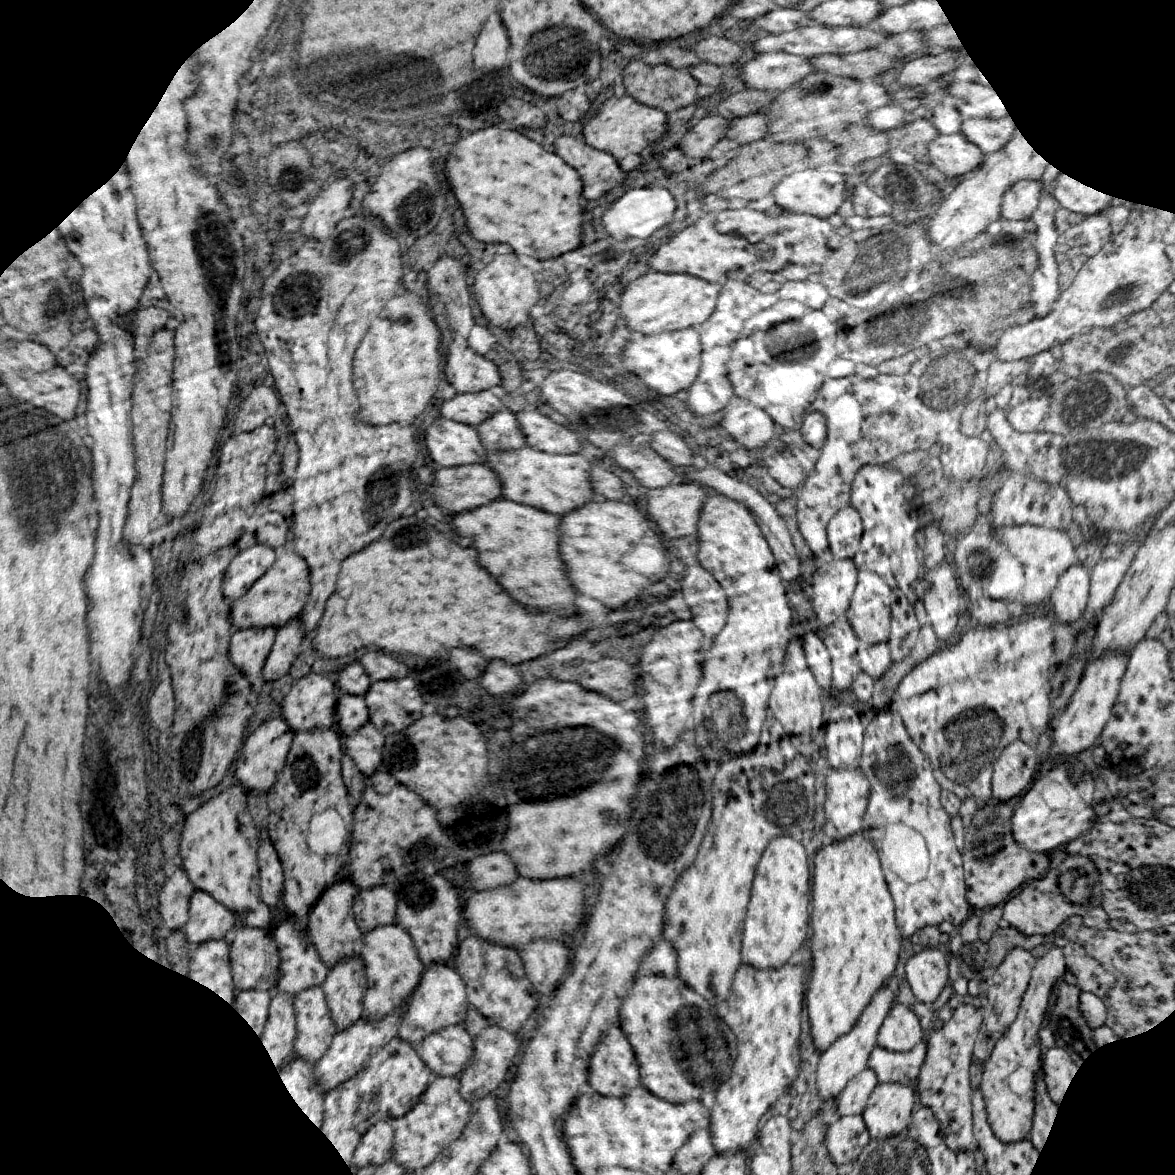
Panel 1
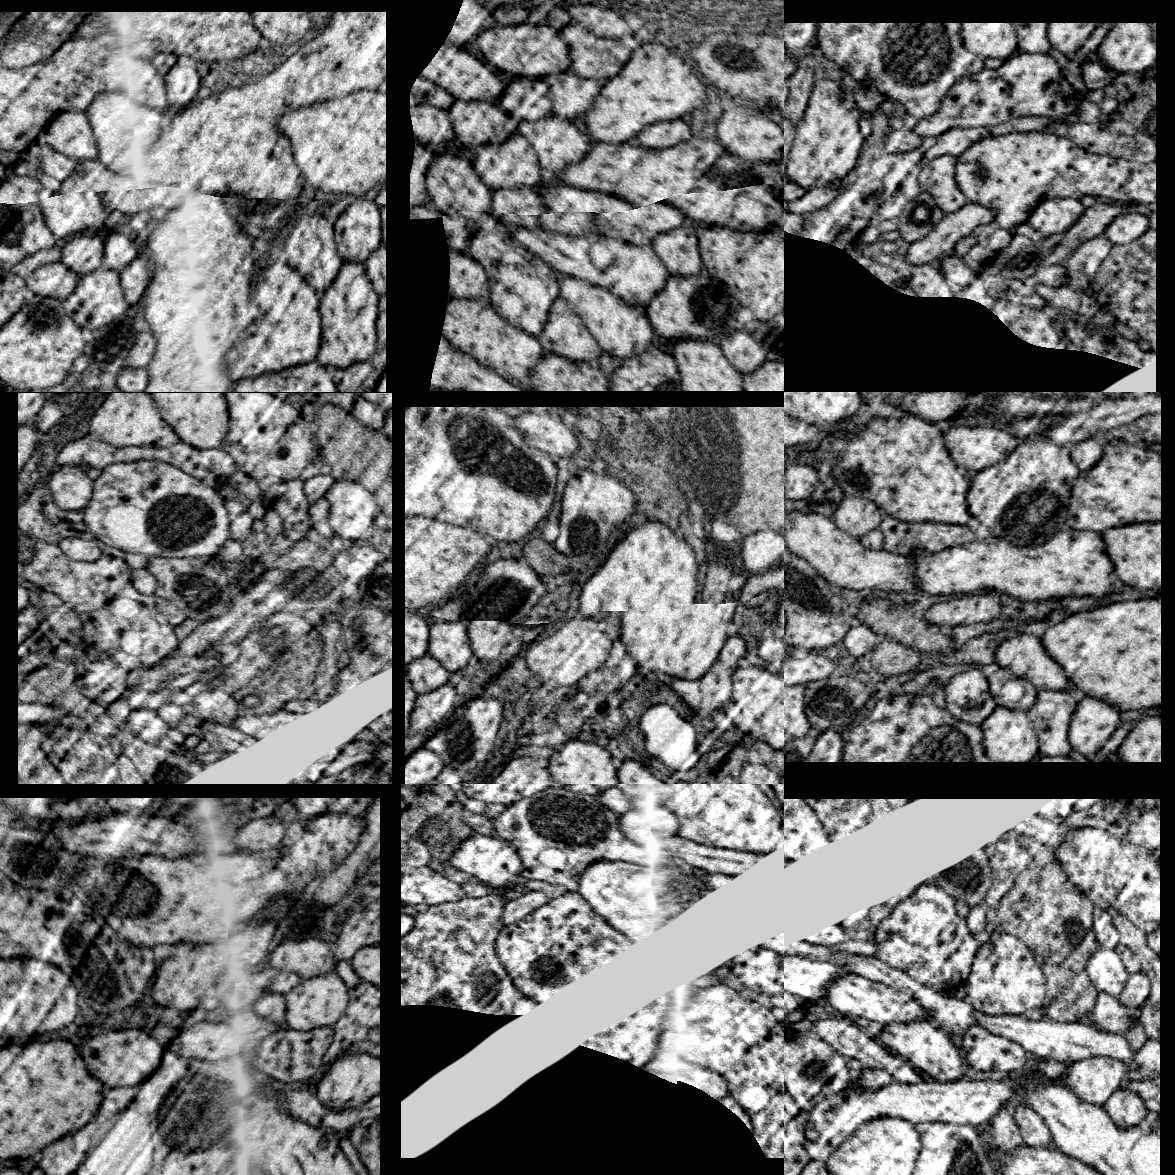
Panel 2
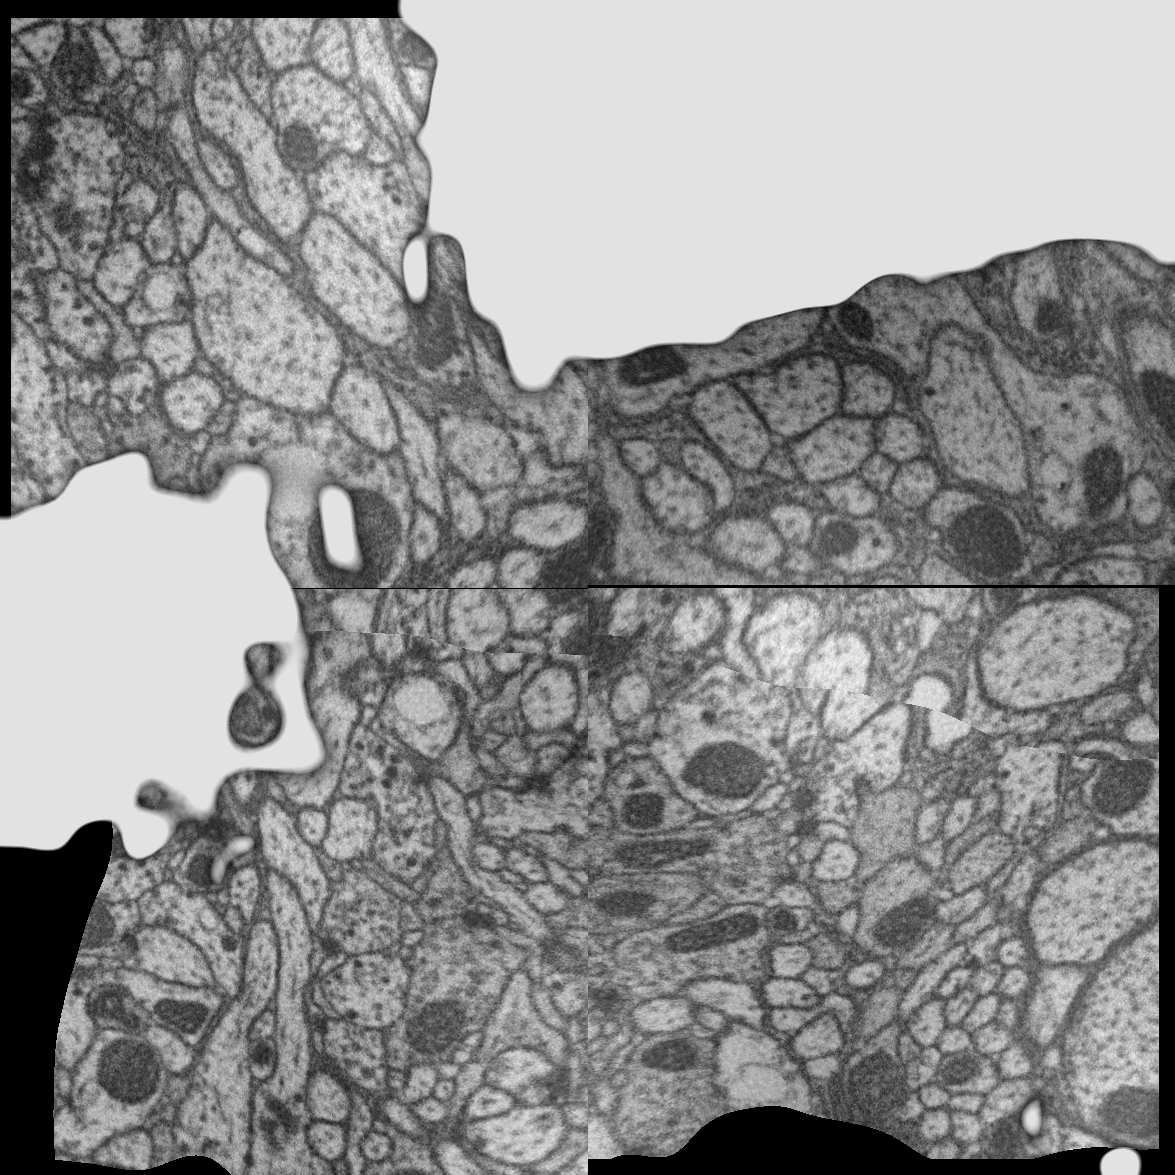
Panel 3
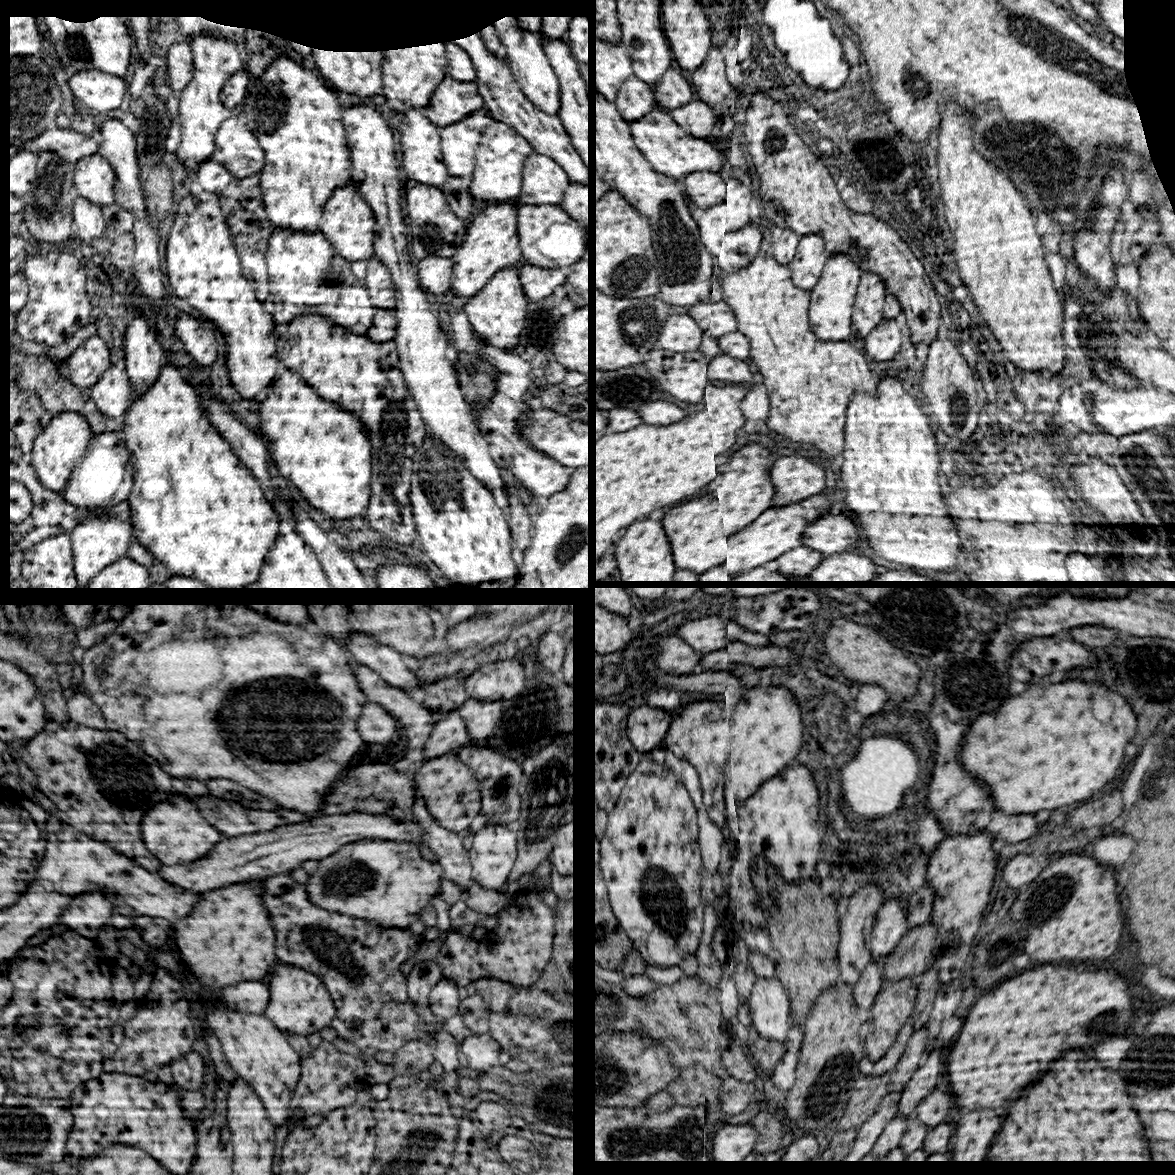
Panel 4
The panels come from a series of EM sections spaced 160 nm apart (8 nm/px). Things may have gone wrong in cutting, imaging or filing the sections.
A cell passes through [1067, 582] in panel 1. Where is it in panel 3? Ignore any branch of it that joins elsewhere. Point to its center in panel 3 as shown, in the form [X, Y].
[312, 825]

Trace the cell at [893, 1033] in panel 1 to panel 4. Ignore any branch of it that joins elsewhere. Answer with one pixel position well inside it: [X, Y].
[97, 545]

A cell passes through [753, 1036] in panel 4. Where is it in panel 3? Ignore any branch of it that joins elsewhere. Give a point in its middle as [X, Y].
[836, 895]

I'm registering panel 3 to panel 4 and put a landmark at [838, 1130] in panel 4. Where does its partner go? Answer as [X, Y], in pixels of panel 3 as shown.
[918, 951]

